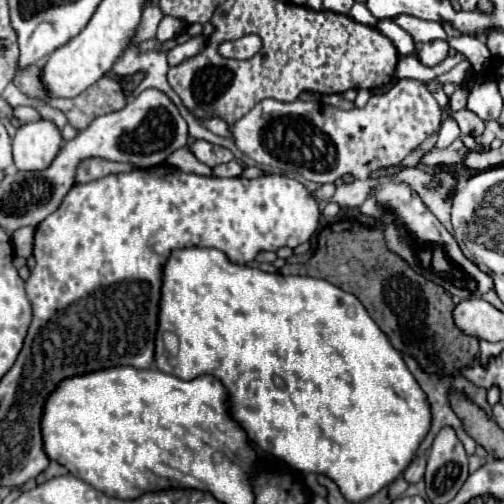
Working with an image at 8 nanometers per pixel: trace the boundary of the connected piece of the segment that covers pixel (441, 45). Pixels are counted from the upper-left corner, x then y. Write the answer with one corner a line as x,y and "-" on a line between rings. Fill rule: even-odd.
444,41
424,43
418,51
418,61
426,67
434,67
434,65
442,63
446,57
448,57
448,43
444,43

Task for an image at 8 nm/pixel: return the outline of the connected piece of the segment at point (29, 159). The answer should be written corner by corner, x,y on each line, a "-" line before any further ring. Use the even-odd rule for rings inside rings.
48,119
24,123
12,139
14,165
18,171
42,171
50,167
62,147
62,135

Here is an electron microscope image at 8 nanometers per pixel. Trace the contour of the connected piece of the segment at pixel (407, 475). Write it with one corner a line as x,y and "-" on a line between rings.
418,457
416,461
412,461
412,465
404,471
404,479
412,485
412,483
418,483
422,477
424,477
424,469
426,469
426,459
424,457

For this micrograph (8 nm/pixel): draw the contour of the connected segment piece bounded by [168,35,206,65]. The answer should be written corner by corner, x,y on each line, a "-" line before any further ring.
196,35
190,41
186,41
182,45
176,45
174,49
170,49
168,51
168,63
178,65
178,63
182,63
182,61
198,55
204,47
206,47
206,37
204,35

